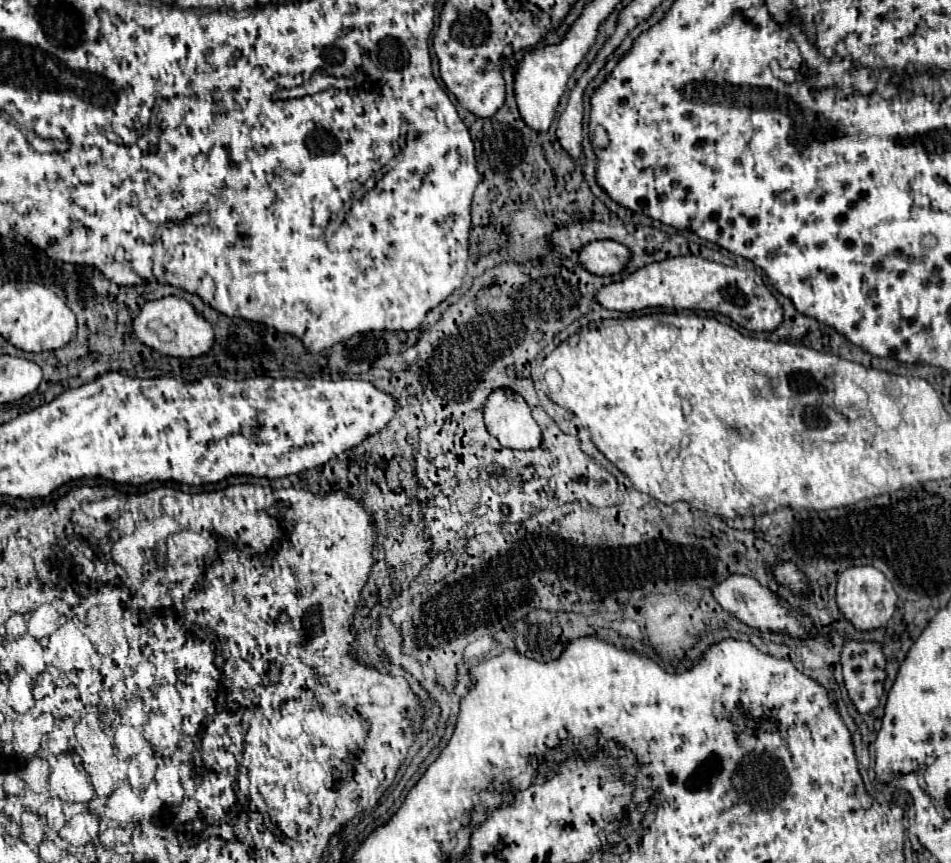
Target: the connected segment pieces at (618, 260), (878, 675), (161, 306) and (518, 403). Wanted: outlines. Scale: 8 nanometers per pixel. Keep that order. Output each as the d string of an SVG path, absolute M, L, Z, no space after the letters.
M594 241L580 251L582 267L600 277L624 271L630 257L630 249L618 241Z
M846 641L842 649L844 687L858 713L870 713L884 693L886 659L878 643Z
M174 295L148 301L134 317L134 333L144 345L160 351L162 355L184 359L200 357L208 353L214 345L214 327L186 299Z
M510 389L490 393L484 407L486 429L510 449L536 449L542 443L542 431L528 403Z

